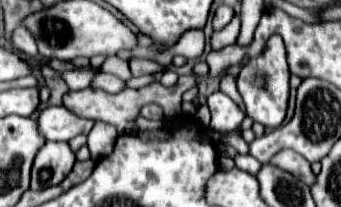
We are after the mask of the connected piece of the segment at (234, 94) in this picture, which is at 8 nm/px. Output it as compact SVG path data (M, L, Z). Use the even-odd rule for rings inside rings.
M225 74L225 76L221 78L221 90L223 90L229 98L233 98L233 102L235 102L235 104L245 112L245 104L243 104L243 100L241 100L237 88L235 88L235 80L233 80L231 74Z

